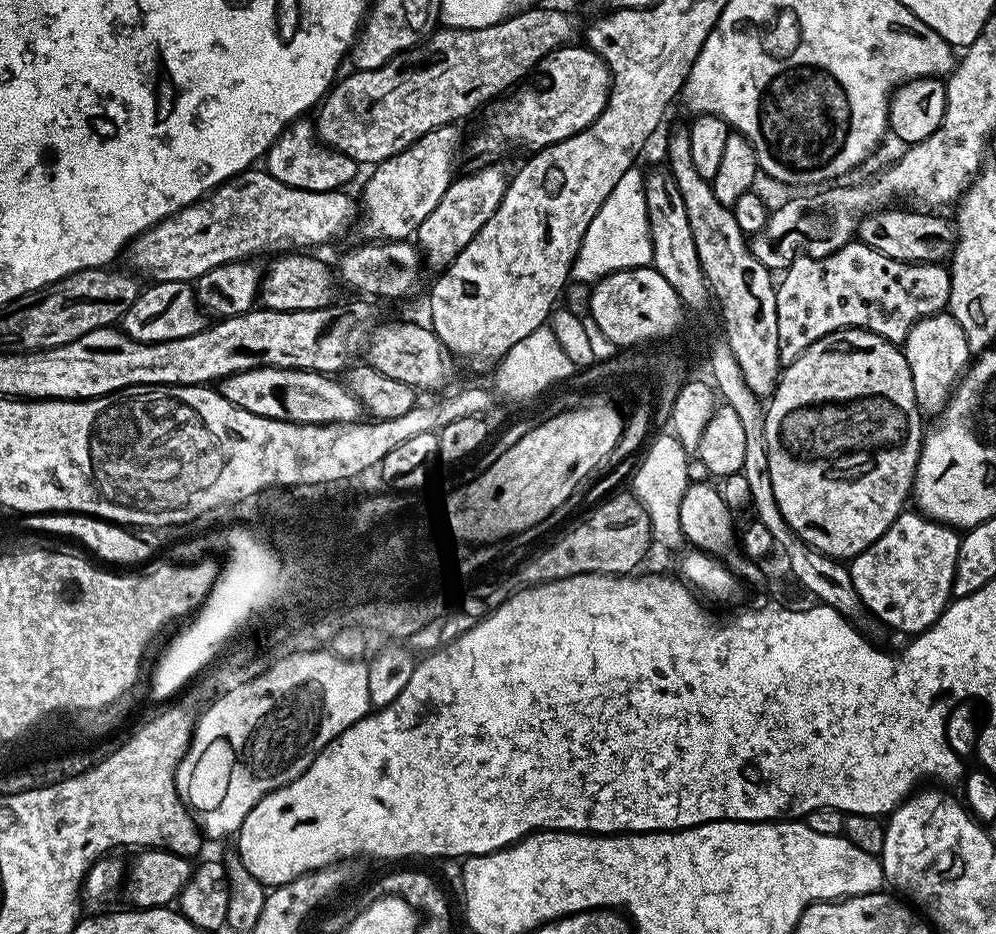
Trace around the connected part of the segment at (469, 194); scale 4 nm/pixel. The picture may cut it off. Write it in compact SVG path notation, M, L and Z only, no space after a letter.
M484 168L481 172L472 172L469 176L453 179L452 185L442 194L442 202L434 206L430 218L418 226L414 237L425 265L433 264L436 270L443 270L451 264L452 259L490 222L494 210L502 202L505 190L508 189L509 177L504 176L500 168Z

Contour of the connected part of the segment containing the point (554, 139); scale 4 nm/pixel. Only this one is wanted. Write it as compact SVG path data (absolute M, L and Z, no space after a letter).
M576 47L557 48L552 55L544 57L542 68L548 71L548 85L541 92L521 87L516 90L521 92L513 91L491 109L488 125L476 136L478 151L496 156L511 144L525 144L528 150L548 148L566 138L574 138L574 134L586 130L606 110L608 95L612 93L612 71L593 48Z

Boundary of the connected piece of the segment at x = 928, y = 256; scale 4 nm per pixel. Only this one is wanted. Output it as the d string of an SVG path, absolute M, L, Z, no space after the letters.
M885 206L873 210L860 219L858 229L859 243L870 246L870 250L878 250L878 254L886 254L886 258L894 258L907 264L939 264L951 257L956 249L956 230L951 219L936 216L935 211L906 212L897 206Z

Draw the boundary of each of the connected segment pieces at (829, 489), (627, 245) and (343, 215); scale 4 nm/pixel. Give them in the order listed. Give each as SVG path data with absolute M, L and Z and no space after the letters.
M843 328L837 332L826 334L815 340L793 364L787 365L781 371L780 380L772 391L766 404L765 428L767 453L771 485L774 488L775 501L782 512L783 518L812 548L817 548L822 555L841 562L851 561L862 550L866 550L905 511L907 502L913 495L912 483L916 481L916 467L920 457L920 445L924 439L925 429L920 428L922 413L914 398L914 378L910 378L910 366L906 362L903 351L897 345L891 344L886 338L868 332L865 328Z
M632 167L618 180L606 202L594 216L594 222L582 238L580 253L572 264L571 279L591 285L611 272L627 268L646 268L652 264L651 224L648 221L645 173Z
M266 170L256 171L231 176L195 204L140 233L126 249L126 256L137 268L135 271L153 276L150 278L156 282L195 282L224 263L247 261L258 257L259 252L276 254L281 250L312 250L315 244L324 244L342 235L351 224L353 227L358 204L347 196L347 191L298 190L286 186L286 182L278 182L278 178Z

